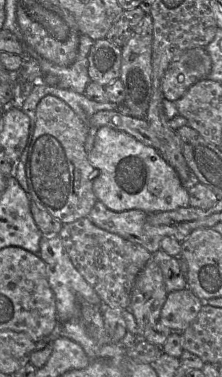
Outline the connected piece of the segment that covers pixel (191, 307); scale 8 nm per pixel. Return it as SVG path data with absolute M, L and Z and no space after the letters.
M185 288L167 294L160 321L173 332L184 332L197 318L204 302Z

